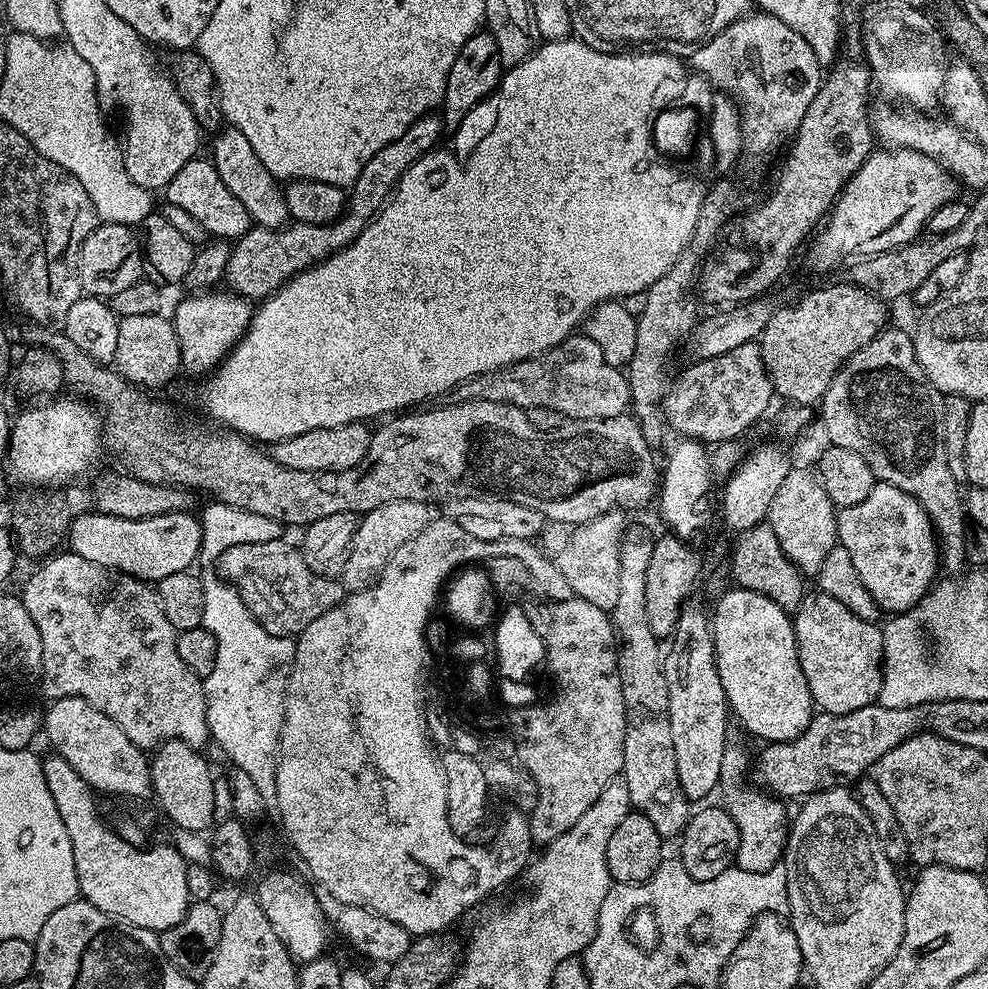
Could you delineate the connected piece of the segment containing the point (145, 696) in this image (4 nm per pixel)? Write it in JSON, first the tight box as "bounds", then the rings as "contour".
{"bounds":[22,550,210,750],"contour":[[[71,550],[61,551],[59,554],[45,559],[41,564],[44,565],[42,565],[41,568],[25,582],[24,592],[22,591],[22,599],[26,606],[26,610],[30,610],[30,618],[34,618],[34,626],[38,626],[38,634],[42,638],[42,681],[44,680],[44,692],[48,695],[48,698],[51,698],[52,700],[61,700],[64,696],[77,696],[78,698],[82,698],[90,706],[102,710],[102,714],[106,714],[106,718],[114,718],[114,722],[118,722],[118,726],[122,726],[123,732],[126,733],[126,738],[130,738],[130,742],[134,742],[139,746],[139,748],[145,750],[155,750],[166,740],[181,740],[182,742],[186,742],[191,746],[191,748],[197,750],[203,749],[205,747],[203,744],[205,743],[207,745],[210,740],[208,735],[208,699],[204,693],[204,686],[201,677],[196,676],[194,670],[190,670],[190,666],[186,666],[186,662],[182,662],[182,658],[178,658],[178,646],[176,645],[176,637],[178,633],[174,626],[170,626],[170,621],[166,618],[166,614],[162,614],[162,606],[160,605],[160,600],[156,596],[155,587],[149,586],[143,580],[137,580],[135,576],[125,576],[123,572],[115,572],[112,568],[98,566],[98,562],[86,562],[86,558],[82,558],[78,553]]]}

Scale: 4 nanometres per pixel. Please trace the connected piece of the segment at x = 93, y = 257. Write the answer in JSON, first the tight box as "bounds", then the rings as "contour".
{"bounds":[76,223,143,298],"contour":[[[97,223],[96,229],[82,242],[80,253],[76,256],[80,286],[89,296],[111,298],[129,286],[134,286],[134,282],[142,278],[143,270],[141,237],[127,224]]]}

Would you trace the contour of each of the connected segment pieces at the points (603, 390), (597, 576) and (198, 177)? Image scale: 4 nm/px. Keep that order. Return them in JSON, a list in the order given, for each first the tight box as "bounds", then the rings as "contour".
[{"bounds":[458,334,632,421],"contour":[[[583,334],[567,336],[561,344],[533,360],[523,360],[509,368],[475,376],[460,385],[458,396],[460,400],[506,402],[525,410],[554,410],[569,421],[609,420],[623,416],[629,411],[632,398],[627,375],[621,369],[610,366],[602,355],[602,349]]]},{"bounds":[558,510,626,613],"contour":[[[609,510],[584,524],[575,525],[571,529],[572,541],[565,546],[564,557],[558,560],[562,574],[572,587],[572,595],[594,602],[594,606],[607,613],[617,605],[620,593],[620,544],[626,531],[623,515],[623,511]]]},{"bounds":[166,158,254,242],"contour":[[[197,158],[186,162],[174,178],[170,178],[166,189],[167,203],[186,210],[208,232],[209,237],[235,242],[246,235],[254,227],[250,214],[230,190],[226,190],[226,182],[218,178],[218,170],[212,165],[211,159]]]}]

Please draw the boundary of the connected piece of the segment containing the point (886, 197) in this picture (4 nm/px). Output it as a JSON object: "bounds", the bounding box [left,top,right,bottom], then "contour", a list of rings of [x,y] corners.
{"bounds":[808,148,958,272],"contour":[[[909,148],[873,151],[862,167],[840,189],[826,223],[815,233],[811,241],[812,249],[808,252],[809,266],[816,272],[828,272],[831,268],[838,267],[843,260],[851,261],[855,256],[876,256],[880,252],[889,252],[904,244],[911,244],[925,231],[930,214],[934,214],[934,210],[938,210],[946,202],[957,199],[956,188],[958,189],[957,177],[926,154],[918,154]]]}

